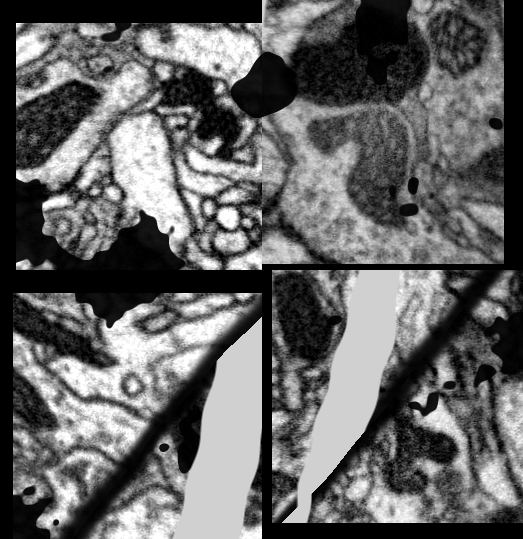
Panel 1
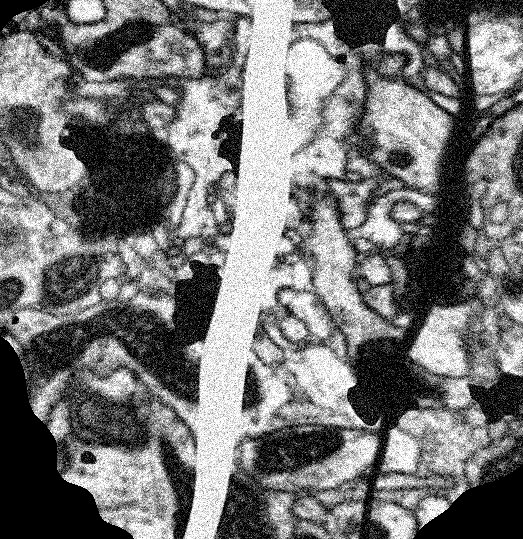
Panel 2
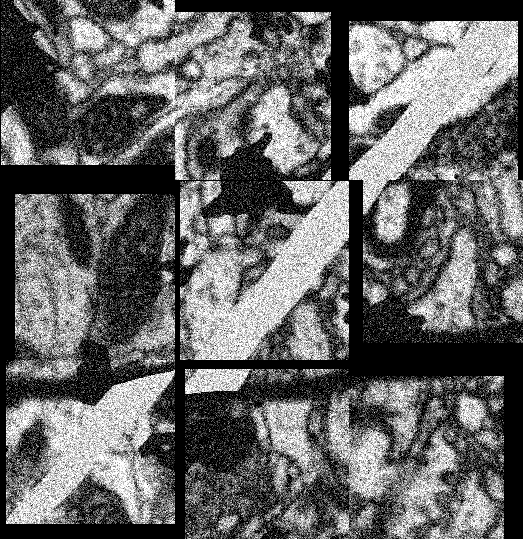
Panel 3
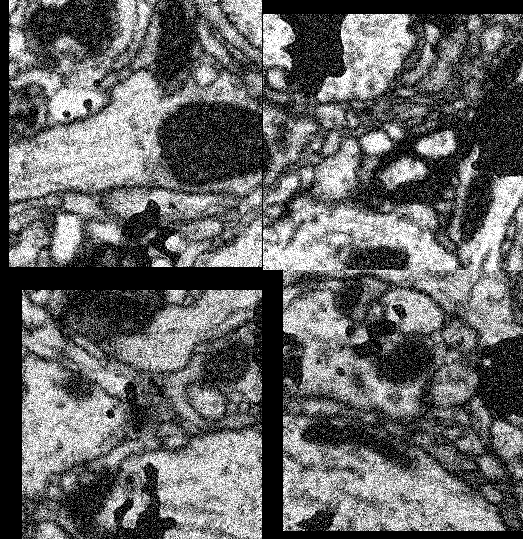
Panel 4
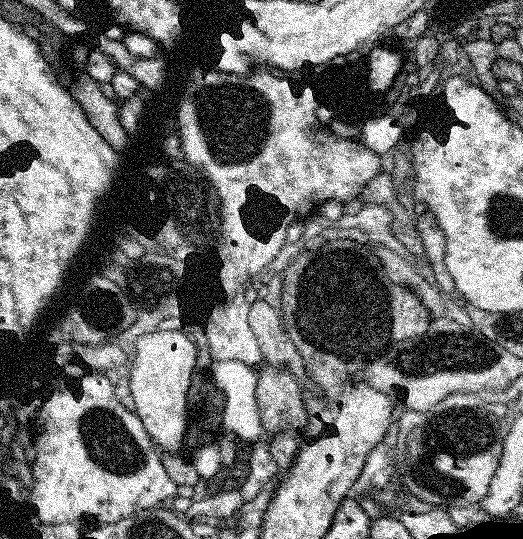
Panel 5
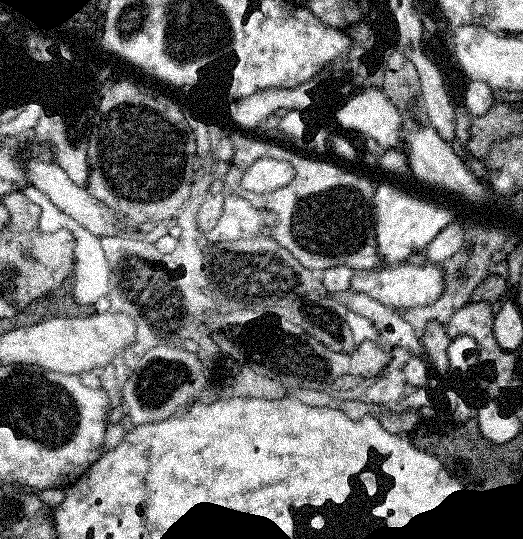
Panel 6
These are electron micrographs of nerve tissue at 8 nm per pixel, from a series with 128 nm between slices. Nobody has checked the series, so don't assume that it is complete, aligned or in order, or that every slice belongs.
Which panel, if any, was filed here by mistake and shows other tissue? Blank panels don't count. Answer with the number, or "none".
none

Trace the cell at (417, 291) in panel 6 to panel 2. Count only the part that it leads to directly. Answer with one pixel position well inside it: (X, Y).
(306, 306)

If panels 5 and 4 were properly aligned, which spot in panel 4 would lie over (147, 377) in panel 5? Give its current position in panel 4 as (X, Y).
(138, 355)

